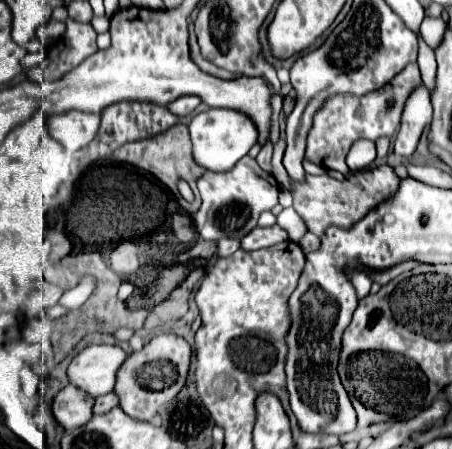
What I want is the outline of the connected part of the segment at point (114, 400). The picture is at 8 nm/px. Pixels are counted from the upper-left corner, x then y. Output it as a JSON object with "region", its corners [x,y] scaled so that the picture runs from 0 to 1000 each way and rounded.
{"region":[[[248,873],[221,886],[208,886],[208,922],[230,922],[243,918],[252,904],[261,904],[261,882],[252,882]]]}

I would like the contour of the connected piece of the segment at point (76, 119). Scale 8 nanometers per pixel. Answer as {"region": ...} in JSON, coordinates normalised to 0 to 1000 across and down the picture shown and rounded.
{"region":[[[155,245],[106,263],[115,307],[124,307],[146,334],[177,334],[208,312],[221,285],[221,254]]]}

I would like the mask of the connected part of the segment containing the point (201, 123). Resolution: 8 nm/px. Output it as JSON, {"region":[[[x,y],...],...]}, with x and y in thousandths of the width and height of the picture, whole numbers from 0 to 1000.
{"region":[[[465,241],[456,249],[442,249],[425,263],[420,281],[420,307],[425,307],[425,352],[438,370],[465,379],[465,383],[504,383],[535,347],[549,343],[549,334],[566,321],[571,294],[562,294],[562,276],[544,267],[531,249]]]}

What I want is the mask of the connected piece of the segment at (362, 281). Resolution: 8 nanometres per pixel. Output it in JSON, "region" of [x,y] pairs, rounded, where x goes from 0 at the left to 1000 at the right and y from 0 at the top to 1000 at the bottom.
{"region":[[[779,606],[779,610],[774,610],[774,624],[779,624],[783,641],[788,641],[792,664],[814,659],[819,637],[823,637],[823,619],[819,619],[819,615],[810,615],[810,610],[801,610],[801,606]]]}

